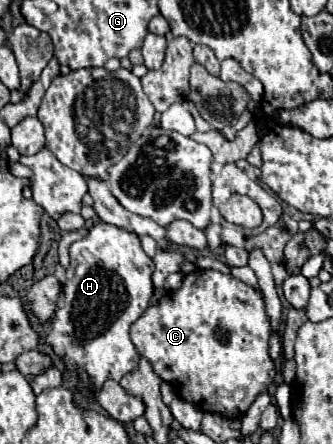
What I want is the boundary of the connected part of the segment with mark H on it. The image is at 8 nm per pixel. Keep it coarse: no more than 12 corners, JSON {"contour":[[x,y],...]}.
{"contour":[[94,224],[70,246],[46,344],[66,372],[138,366],[128,334],[150,306],[138,234]]}

